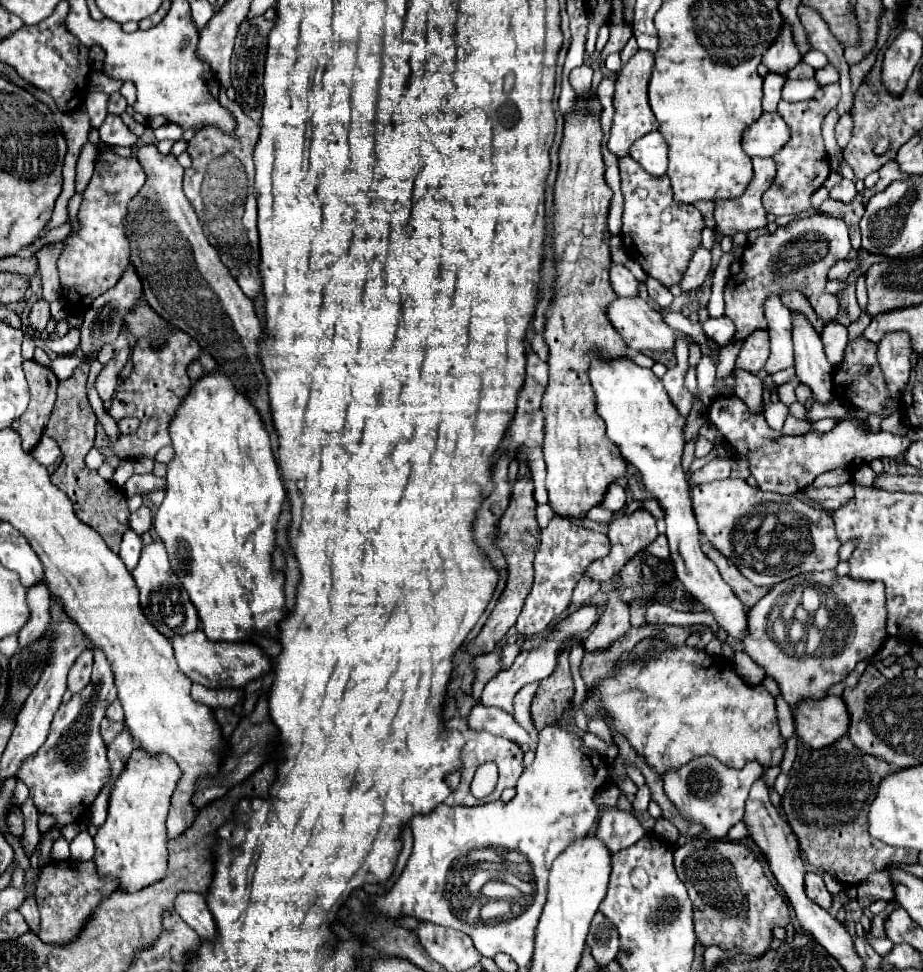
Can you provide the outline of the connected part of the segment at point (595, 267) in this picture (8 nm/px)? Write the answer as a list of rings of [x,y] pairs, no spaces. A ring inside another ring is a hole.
[[[586,93],[584,101],[578,99],[576,113],[566,121],[564,125],[564,139],[560,145],[560,171],[554,187],[554,261],[558,269],[556,277],[556,295],[544,315],[544,341],[548,345],[548,367],[550,367],[550,381],[544,391],[542,399],[542,413],[544,413],[544,461],[546,461],[546,489],[548,489],[548,503],[552,505],[554,513],[560,517],[584,517],[586,511],[590,511],[594,505],[602,501],[602,495],[606,487],[612,481],[618,481],[626,473],[626,461],[622,459],[618,447],[606,437],[604,421],[596,413],[594,405],[594,393],[588,381],[588,357],[586,353],[590,349],[598,351],[604,357],[622,357],[628,349],[618,331],[610,325],[606,317],[606,305],[616,297],[612,291],[610,279],[608,279],[608,265],[610,265],[610,251],[608,251],[608,205],[612,191],[604,183],[604,161],[600,153],[600,141],[602,141],[602,129],[600,121],[592,117],[588,109],[588,97]],[[582,111],[588,111],[588,117],[582,119]]]

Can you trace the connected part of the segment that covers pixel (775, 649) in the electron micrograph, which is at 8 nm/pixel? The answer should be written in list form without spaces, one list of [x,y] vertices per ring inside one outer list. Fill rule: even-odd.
[[[826,571],[802,573],[800,577],[774,585],[766,593],[766,597],[762,597],[748,611],[748,627],[746,637],[742,639],[742,647],[744,653],[748,653],[752,661],[756,661],[766,671],[766,675],[770,675],[778,683],[782,697],[790,707],[794,707],[804,697],[824,697],[826,689],[844,681],[856,667],[856,663],[878,653],[886,639],[888,633],[884,585],[878,581],[856,581],[850,577],[836,577],[834,571]],[[804,587],[818,589],[826,609],[830,611],[830,625],[826,627],[822,643],[814,651],[814,655],[796,655],[792,651],[792,643],[788,641],[788,627],[794,617],[794,605],[800,603]]]

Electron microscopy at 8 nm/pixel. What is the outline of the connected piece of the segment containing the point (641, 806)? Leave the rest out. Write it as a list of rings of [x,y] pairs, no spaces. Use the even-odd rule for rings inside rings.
[[[644,785],[644,787],[638,789],[638,793],[636,793],[636,799],[634,799],[634,803],[632,803],[632,813],[646,811],[648,803],[650,803],[650,791],[648,791],[648,787]]]

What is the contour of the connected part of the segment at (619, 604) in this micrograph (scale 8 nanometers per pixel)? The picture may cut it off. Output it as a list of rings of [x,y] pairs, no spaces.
[[[610,589],[606,593],[604,611],[600,615],[600,621],[592,629],[590,637],[584,641],[588,649],[602,649],[614,641],[614,637],[622,637],[630,629],[630,613],[628,605],[622,601],[620,593],[616,589]]]

